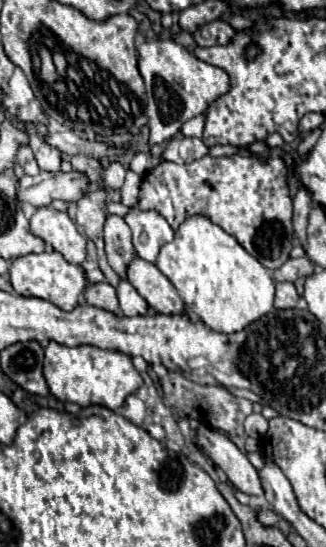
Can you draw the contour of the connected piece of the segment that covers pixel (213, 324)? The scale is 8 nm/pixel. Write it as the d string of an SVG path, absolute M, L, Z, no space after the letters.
M194 214L186 218L176 230L174 240L160 248L156 266L178 290L186 312L190 316L198 316L210 330L232 334L244 330L250 322L272 310L272 272L208 216Z

